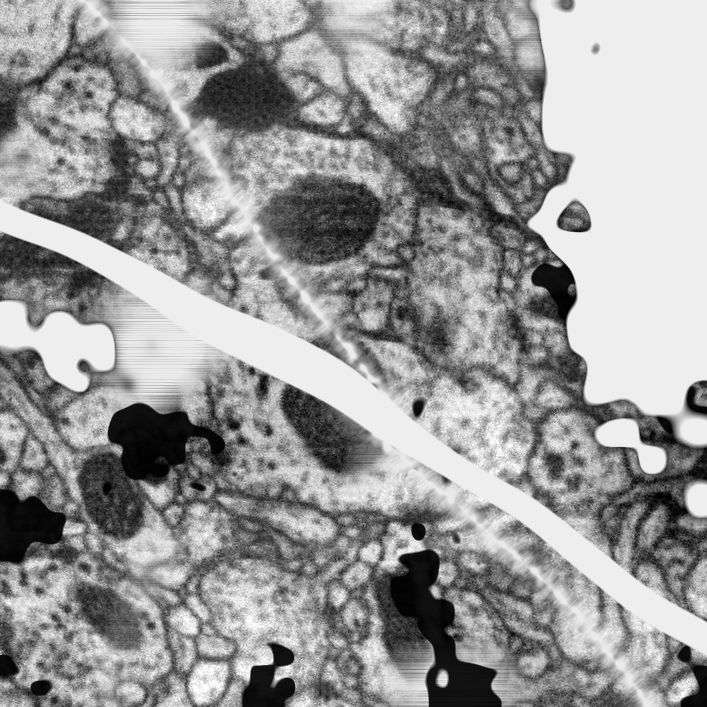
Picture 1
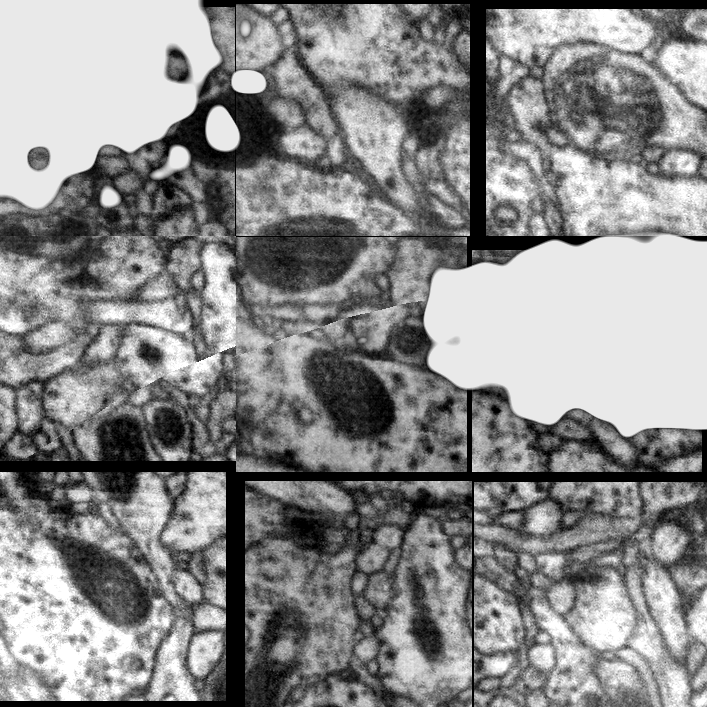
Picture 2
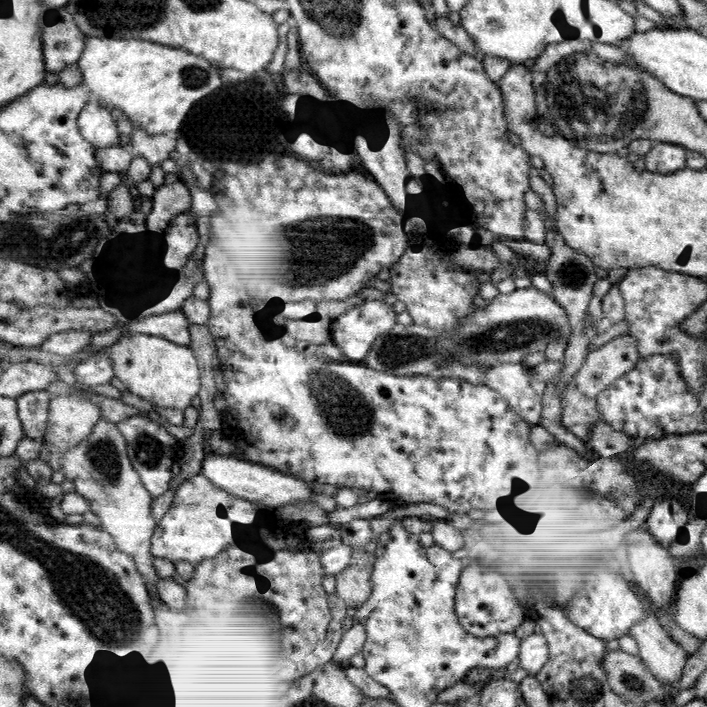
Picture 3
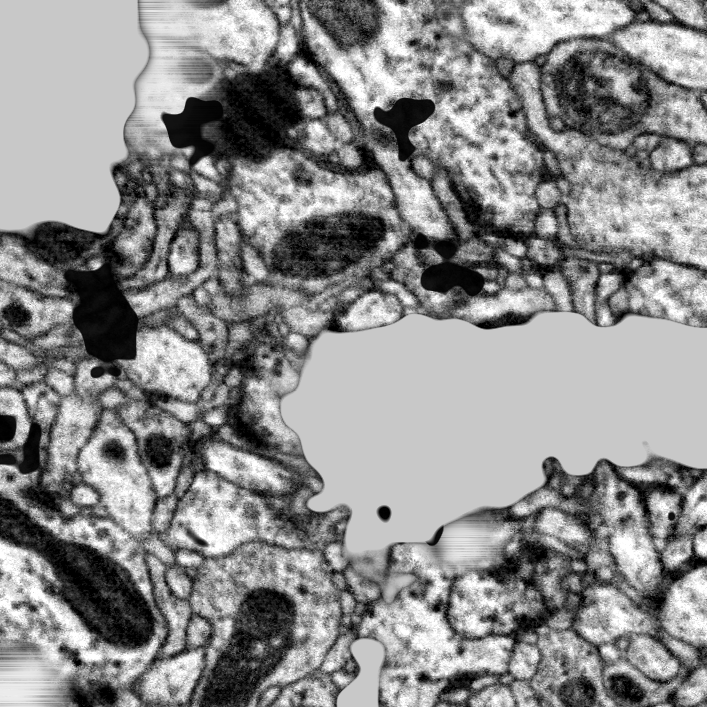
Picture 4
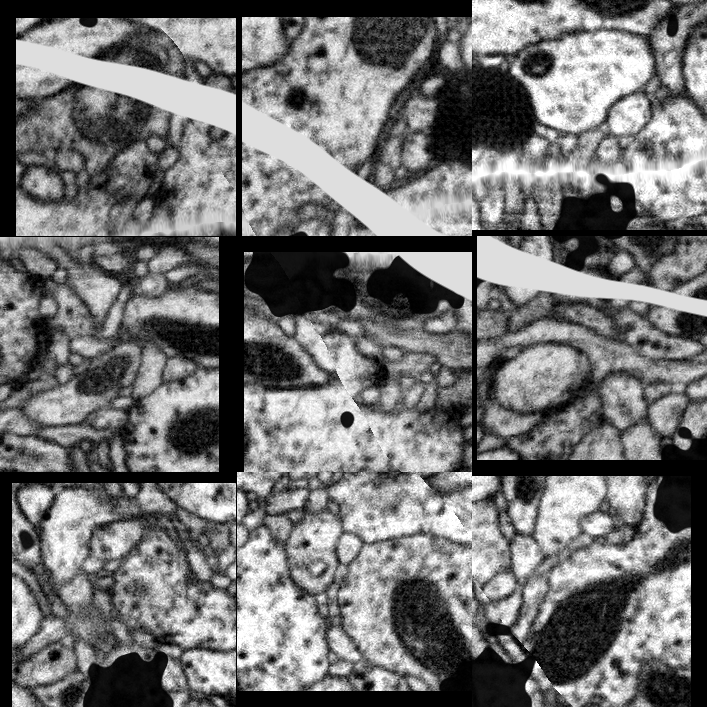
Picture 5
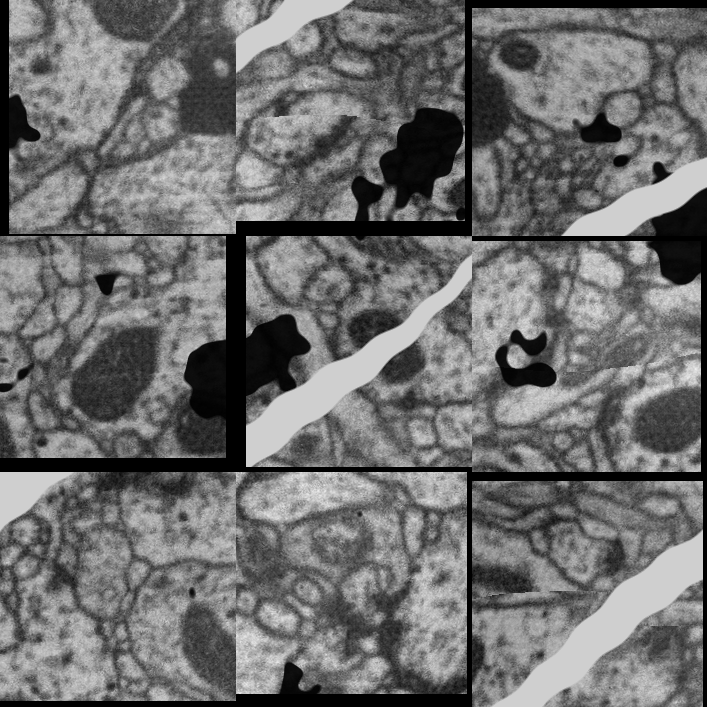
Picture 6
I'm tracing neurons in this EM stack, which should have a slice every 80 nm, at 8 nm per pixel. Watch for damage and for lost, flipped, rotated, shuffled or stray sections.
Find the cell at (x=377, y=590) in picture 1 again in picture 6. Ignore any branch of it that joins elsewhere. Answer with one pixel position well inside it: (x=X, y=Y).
(x=57, y=680)

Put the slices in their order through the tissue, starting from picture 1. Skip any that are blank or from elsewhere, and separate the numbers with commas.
1, 2, 3, 4, 5, 6

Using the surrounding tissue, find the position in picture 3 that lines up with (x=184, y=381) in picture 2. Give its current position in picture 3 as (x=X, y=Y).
(x=164, y=401)

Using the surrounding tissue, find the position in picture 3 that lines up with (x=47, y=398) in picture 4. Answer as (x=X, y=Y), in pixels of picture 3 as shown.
(x=38, y=403)

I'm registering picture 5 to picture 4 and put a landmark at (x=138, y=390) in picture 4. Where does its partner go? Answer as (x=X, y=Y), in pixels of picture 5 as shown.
(x=570, y=403)

